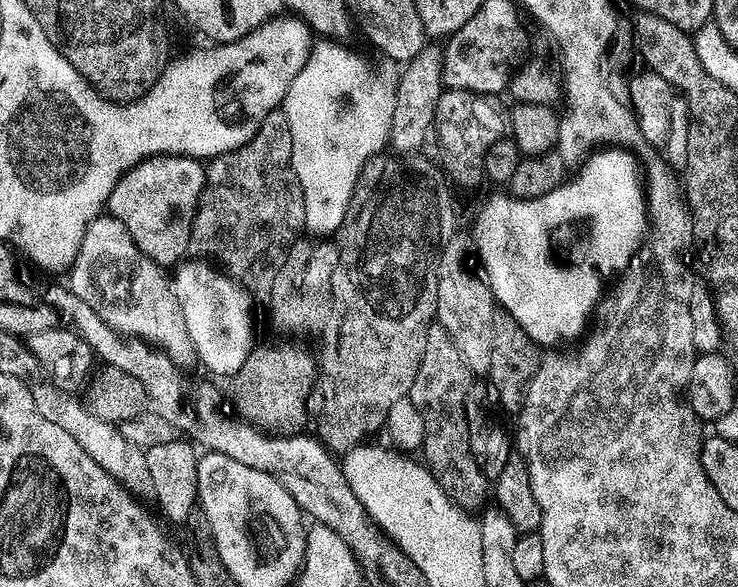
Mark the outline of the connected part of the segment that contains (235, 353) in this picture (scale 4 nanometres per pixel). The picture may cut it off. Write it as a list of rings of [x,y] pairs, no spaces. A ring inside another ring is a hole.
[[[200,258],[181,263],[175,272],[172,289],[178,298],[178,306],[182,306],[186,330],[190,330],[195,359],[200,359],[214,375],[230,378],[240,369],[242,362],[246,362],[254,347],[252,297],[241,284]]]

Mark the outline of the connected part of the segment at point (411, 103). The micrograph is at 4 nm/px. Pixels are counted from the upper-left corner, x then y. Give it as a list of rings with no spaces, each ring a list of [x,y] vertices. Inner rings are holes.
[[[425,48],[414,59],[410,60],[405,68],[402,78],[398,82],[392,105],[390,134],[388,135],[389,149],[395,155],[403,150],[422,148],[426,136],[430,134],[435,123],[437,103],[444,91],[442,82],[442,53],[439,49]]]

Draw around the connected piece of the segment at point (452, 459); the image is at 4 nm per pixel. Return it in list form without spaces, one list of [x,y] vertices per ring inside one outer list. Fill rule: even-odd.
[[[434,322],[430,326],[428,331],[428,336],[424,339],[426,342],[426,354],[422,354],[422,366],[418,366],[418,378],[414,378],[414,386],[408,391],[407,399],[411,400],[414,407],[418,410],[418,414],[422,414],[422,422],[424,423],[424,442],[422,445],[422,451],[424,451],[423,459],[426,461],[426,466],[432,474],[432,479],[436,481],[436,485],[446,493],[449,500],[453,504],[465,510],[480,510],[485,507],[486,501],[484,499],[489,499],[490,496],[490,480],[489,477],[485,476],[483,468],[480,467],[479,462],[474,458],[474,454],[470,450],[470,434],[468,433],[468,423],[466,422],[466,406],[464,401],[469,399],[470,392],[468,392],[468,387],[471,386],[472,380],[474,380],[474,373],[469,370],[466,366],[466,362],[462,362],[462,354],[458,354],[458,350],[454,346],[454,342],[450,338],[450,334],[447,330],[442,327],[439,322]]]

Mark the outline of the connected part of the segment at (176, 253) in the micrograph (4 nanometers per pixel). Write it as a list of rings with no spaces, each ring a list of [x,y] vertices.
[[[150,156],[141,164],[134,165],[118,186],[114,186],[106,208],[110,215],[122,222],[122,226],[126,226],[126,230],[130,230],[130,238],[134,238],[138,250],[146,258],[161,266],[176,266],[189,255],[192,224],[196,221],[196,208],[200,205],[200,195],[204,193],[205,179],[206,168],[199,159],[191,156]]]

